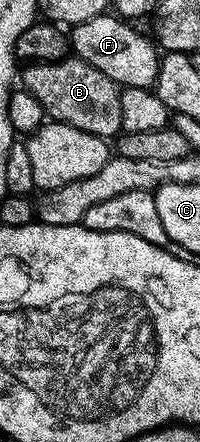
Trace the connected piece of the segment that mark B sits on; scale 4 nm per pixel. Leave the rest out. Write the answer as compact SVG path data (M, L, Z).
M65 58L56 63L29 63L25 68L28 69L24 72L22 88L41 103L53 121L105 138L115 137L121 131L121 89L106 78L102 70L94 70L94 66L79 58Z

